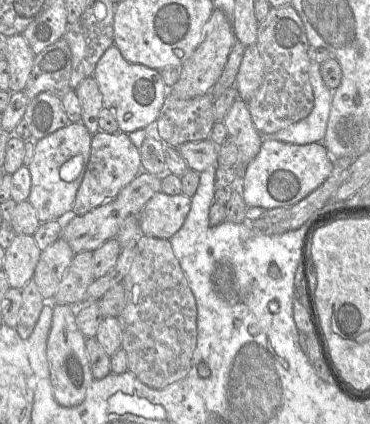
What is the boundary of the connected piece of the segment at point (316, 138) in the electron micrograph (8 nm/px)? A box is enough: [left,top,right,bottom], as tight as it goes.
[263,61,333,145]

